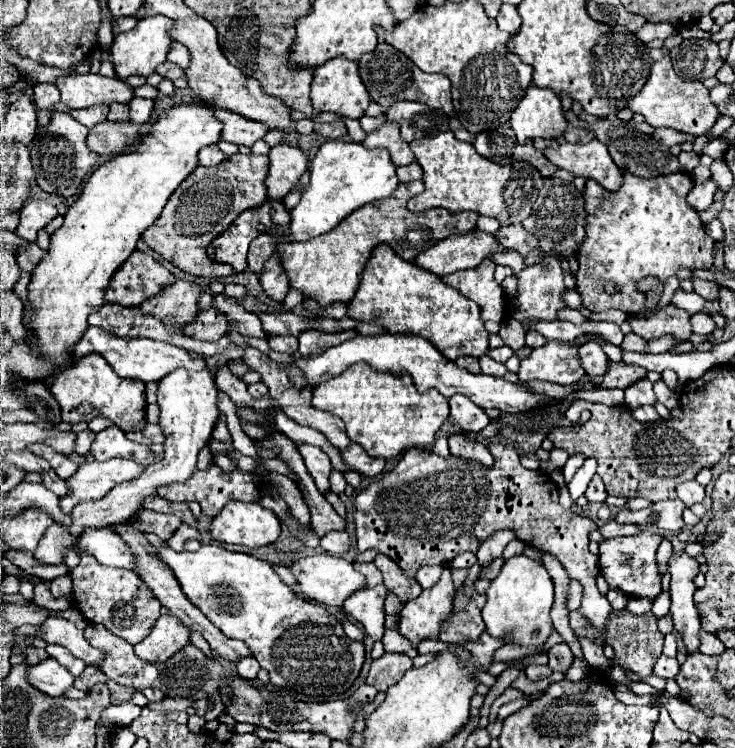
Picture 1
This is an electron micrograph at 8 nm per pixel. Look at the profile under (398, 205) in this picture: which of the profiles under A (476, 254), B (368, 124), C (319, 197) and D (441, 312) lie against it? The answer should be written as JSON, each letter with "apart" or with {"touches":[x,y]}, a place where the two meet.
{"A":{"touches":[444,239]},"B":"apart","C":{"touches":[341,220]},"D":{"touches":[367,260]}}

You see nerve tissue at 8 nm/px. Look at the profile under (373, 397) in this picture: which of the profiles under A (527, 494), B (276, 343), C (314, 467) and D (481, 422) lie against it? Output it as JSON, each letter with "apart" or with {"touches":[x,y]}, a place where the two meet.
{"A":{"touches":[414,447]},"B":"apart","C":"apart","D":{"touches":[449,409]}}

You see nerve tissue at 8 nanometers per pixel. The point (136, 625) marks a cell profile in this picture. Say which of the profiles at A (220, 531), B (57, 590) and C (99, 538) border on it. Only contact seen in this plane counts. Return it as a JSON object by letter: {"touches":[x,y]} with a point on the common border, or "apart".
{"A":"apart","B":{"touches":[71,579]},"C":{"touches":[103,563]}}

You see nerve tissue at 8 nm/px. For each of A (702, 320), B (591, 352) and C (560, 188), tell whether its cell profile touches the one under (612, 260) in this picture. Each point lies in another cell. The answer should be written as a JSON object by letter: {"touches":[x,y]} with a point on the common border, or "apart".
{"A":"apart","B":"apart","C":{"touches":[584,223]}}

